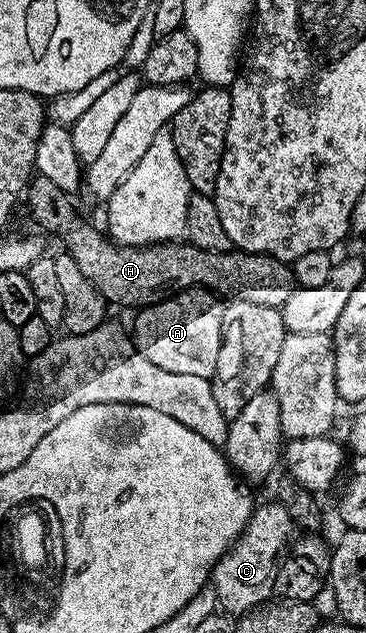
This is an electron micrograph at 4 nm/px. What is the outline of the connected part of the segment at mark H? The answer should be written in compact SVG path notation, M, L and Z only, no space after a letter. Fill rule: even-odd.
M36 176L30 182L25 193L25 201L31 204L31 217L47 233L63 240L62 248L81 267L81 275L101 291L101 295L112 306L124 305L127 309L138 311L148 305L156 305L188 289L200 288L208 293L218 295L227 301L244 301L245 303L261 303L261 307L273 307L282 310L283 304L295 293L294 268L286 261L278 261L269 255L260 253L244 253L232 251L205 251L190 243L132 243L118 245L102 228L94 229L87 221L79 221L79 213L75 210L72 198L67 192L57 187L52 180Z

